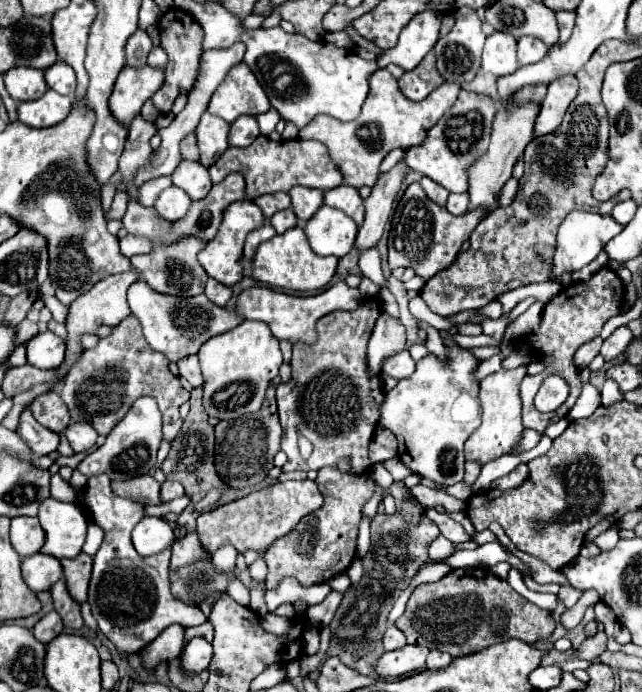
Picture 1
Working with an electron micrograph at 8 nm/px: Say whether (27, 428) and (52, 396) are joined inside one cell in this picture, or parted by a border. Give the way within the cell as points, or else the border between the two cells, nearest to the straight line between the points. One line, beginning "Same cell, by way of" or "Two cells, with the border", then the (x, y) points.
Two cells, with the border (30, 403), (34, 419), (36, 419), (36, 421), (40, 425), (43, 425), (44, 427), (50, 429), (50, 431), (54, 431), (54, 433), (59, 434)

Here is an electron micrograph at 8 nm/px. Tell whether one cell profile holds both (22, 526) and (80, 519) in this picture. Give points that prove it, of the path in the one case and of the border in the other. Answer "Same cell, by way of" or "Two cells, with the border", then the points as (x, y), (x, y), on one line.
Two cells, with the border (37, 516), (40, 525), (42, 526), (42, 529), (45, 533), (45, 543), (43, 544), (42, 549), (40, 549), (40, 552)

